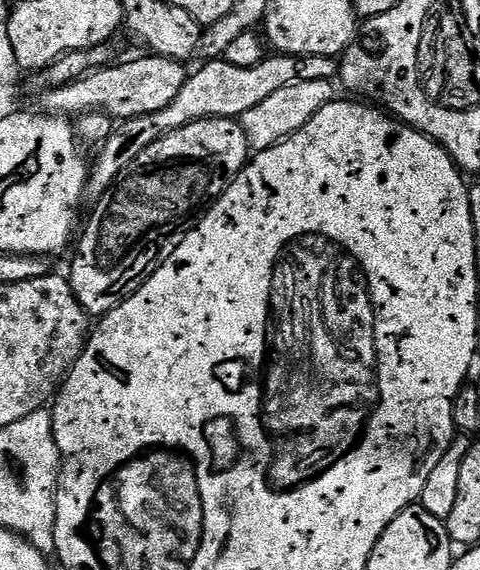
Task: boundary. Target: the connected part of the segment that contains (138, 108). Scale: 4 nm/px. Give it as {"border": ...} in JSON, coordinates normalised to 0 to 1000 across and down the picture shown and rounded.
{"border":[[[304,100],[256,109],[250,116],[233,112],[167,137],[146,151],[96,160],[88,167],[88,191],[113,204],[171,204],[194,193],[213,193],[240,211],[335,196],[335,189],[360,182],[360,168],[369,168],[388,147],[394,123],[381,118],[388,114],[379,107],[360,102]]]}

